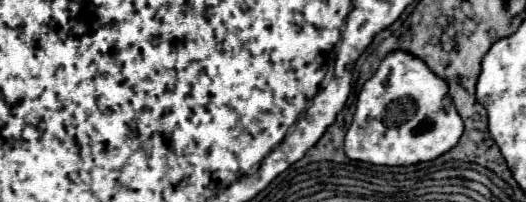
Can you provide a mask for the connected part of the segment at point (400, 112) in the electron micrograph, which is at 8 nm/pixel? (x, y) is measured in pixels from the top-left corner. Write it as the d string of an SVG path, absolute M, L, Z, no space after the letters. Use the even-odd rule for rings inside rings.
M391 51L359 93L357 111L345 135L345 153L349 159L373 165L413 165L447 153L461 135L463 121L445 79L433 75L417 55Z

